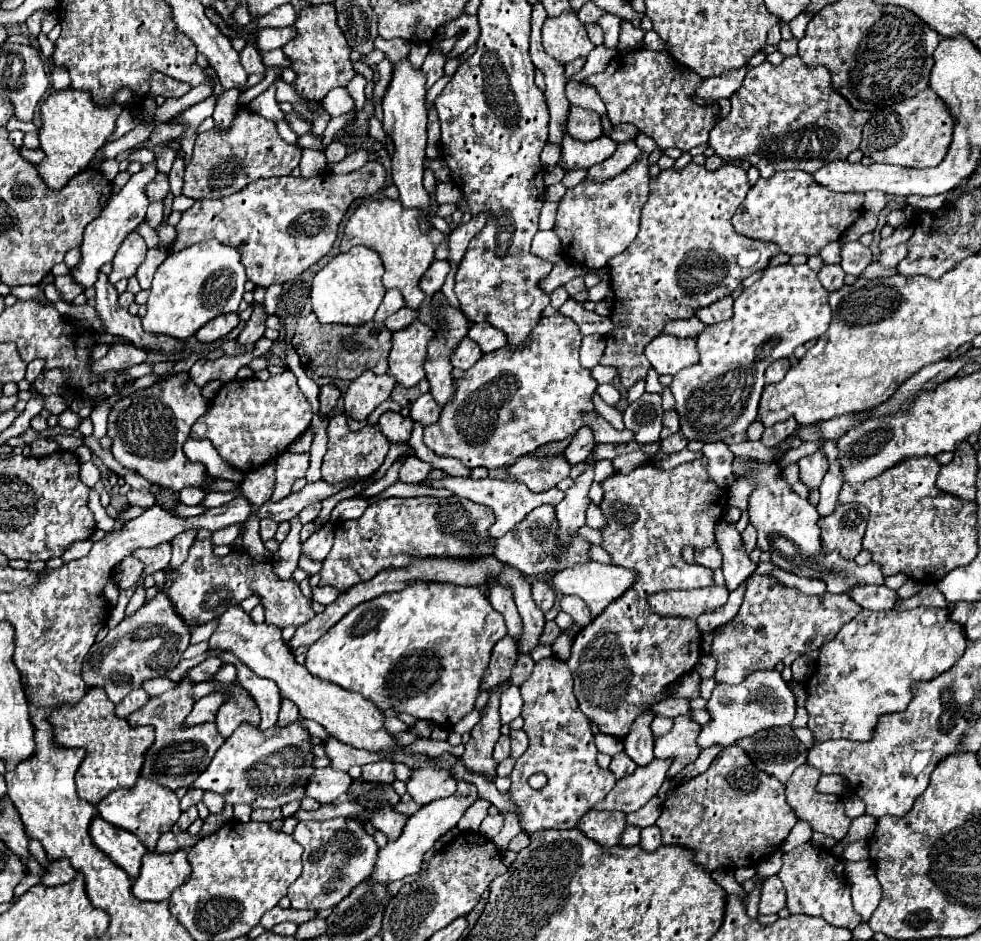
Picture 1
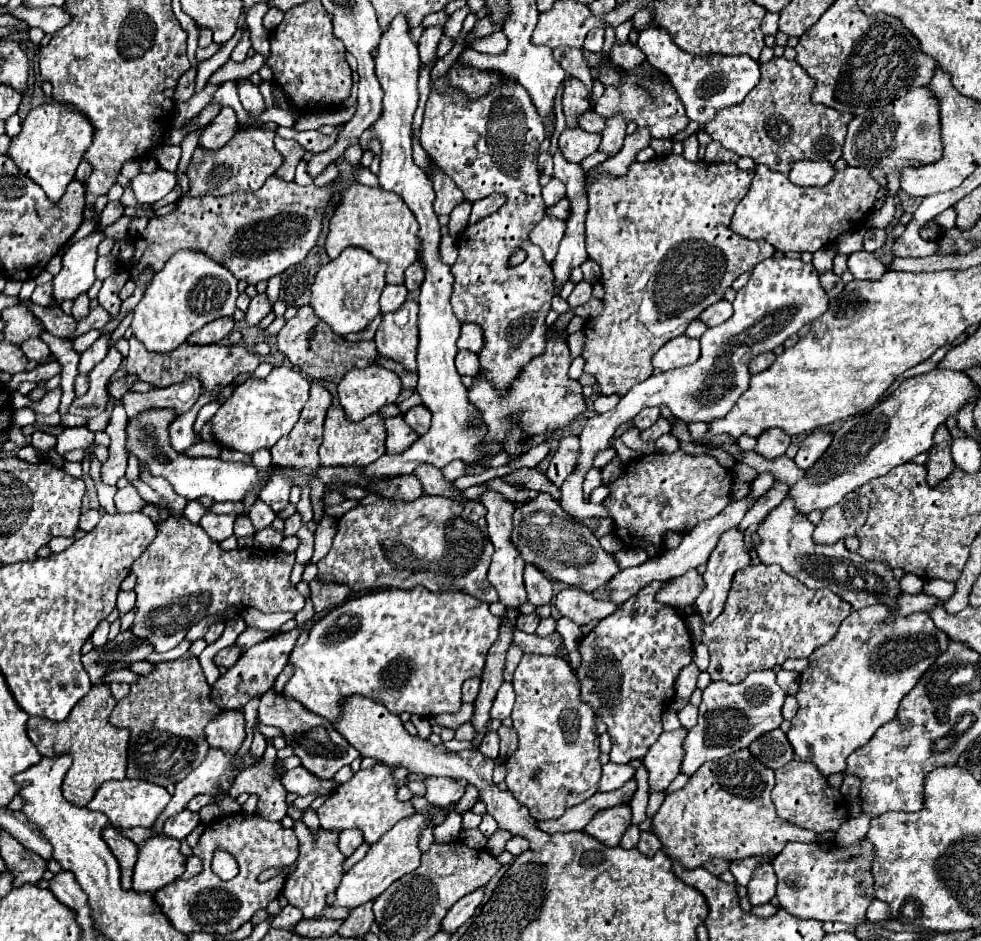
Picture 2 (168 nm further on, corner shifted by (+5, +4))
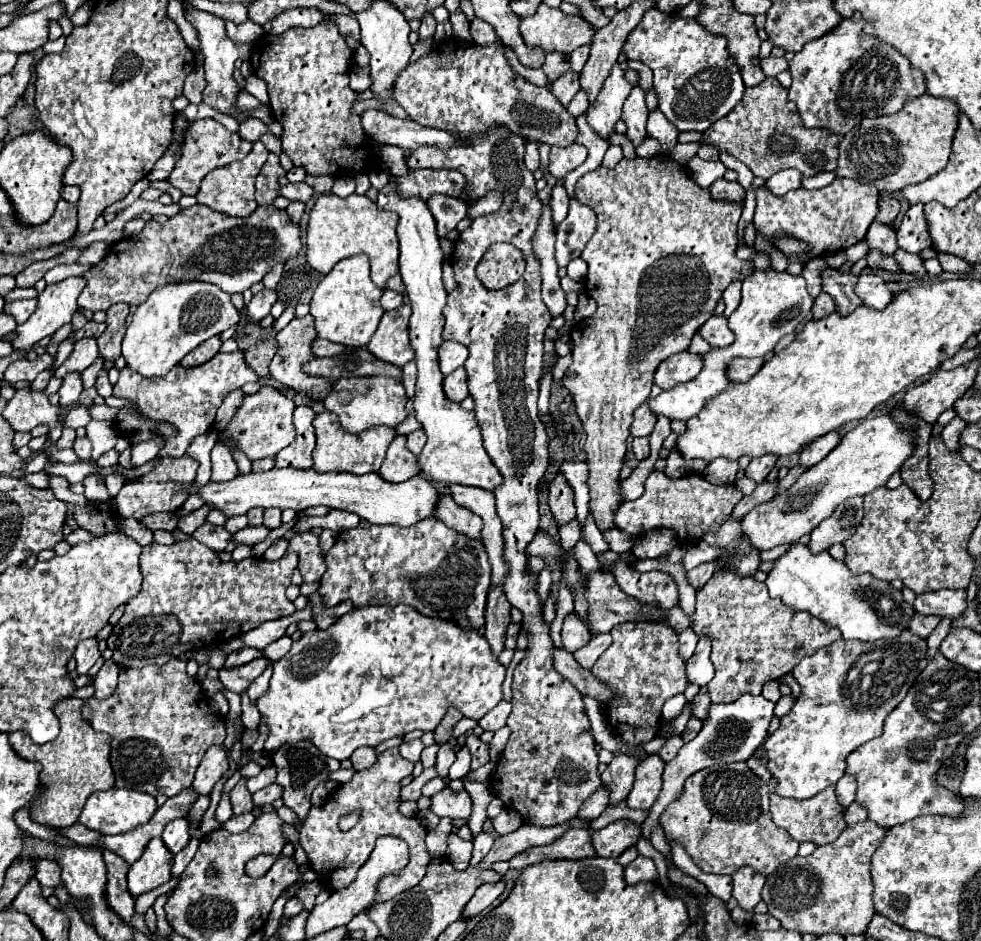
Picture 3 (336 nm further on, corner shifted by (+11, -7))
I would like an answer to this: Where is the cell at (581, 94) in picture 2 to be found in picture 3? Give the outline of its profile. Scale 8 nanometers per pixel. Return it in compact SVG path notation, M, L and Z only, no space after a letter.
M568 71L568 73L564 73L560 79L556 79L552 85L550 85L550 91L556 95L556 99L564 105L564 107L568 107L568 103L574 99L574 95L578 93L578 89L580 89L580 75L578 73L574 73L574 71Z

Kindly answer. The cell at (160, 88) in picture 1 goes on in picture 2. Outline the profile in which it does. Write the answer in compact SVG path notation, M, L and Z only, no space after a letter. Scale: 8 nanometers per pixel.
M190 68L178 82L176 86L176 94L174 94L174 102L176 104L182 104L186 102L192 94L194 94L194 88L196 88L196 68Z

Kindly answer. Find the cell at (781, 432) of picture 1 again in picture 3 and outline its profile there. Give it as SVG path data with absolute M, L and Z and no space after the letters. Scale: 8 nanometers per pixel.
M760 455L760 457L754 457L750 461L750 465L746 467L746 477L754 479L756 483L762 483L766 479L766 475L774 469L776 465L776 455Z

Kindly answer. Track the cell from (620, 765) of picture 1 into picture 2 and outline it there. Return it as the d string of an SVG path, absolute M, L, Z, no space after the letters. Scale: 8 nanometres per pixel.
M608 762L606 766L602 766L602 778L598 784L598 792L610 792L610 790L618 790L622 788L624 782L634 778L634 768L630 764L614 764Z

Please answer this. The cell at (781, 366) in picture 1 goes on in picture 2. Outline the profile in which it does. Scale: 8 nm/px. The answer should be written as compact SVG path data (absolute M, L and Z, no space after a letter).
M764 352L764 354L756 356L756 358L750 362L750 368L748 368L748 370L750 370L752 374L758 374L758 372L766 370L774 360L776 360L776 354L774 354L774 352Z

